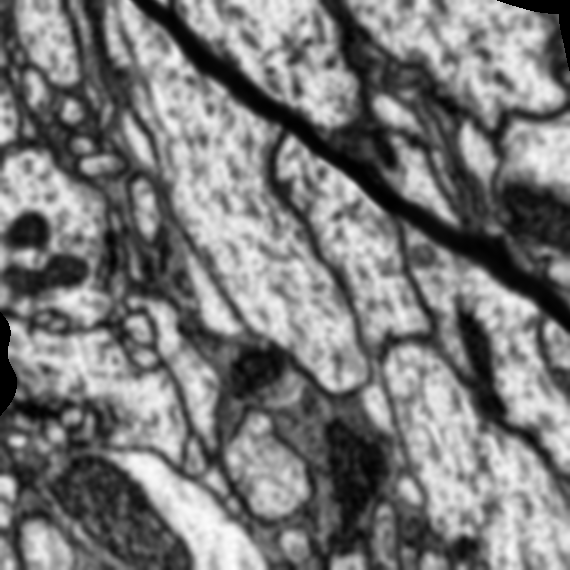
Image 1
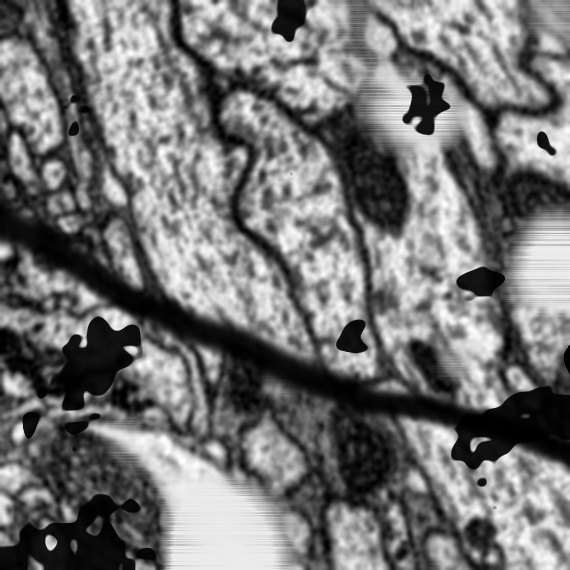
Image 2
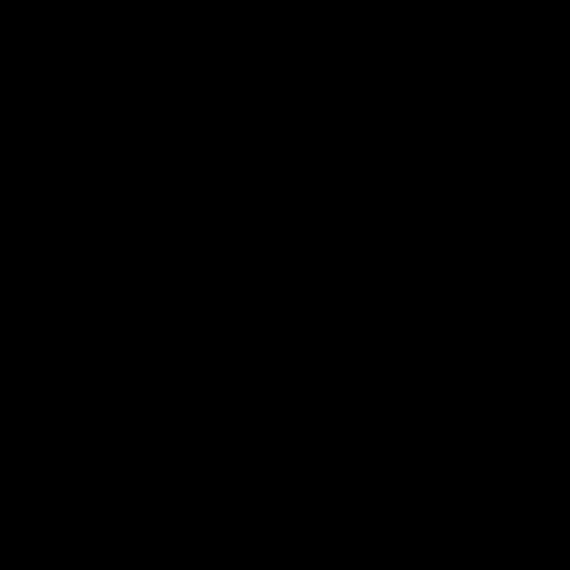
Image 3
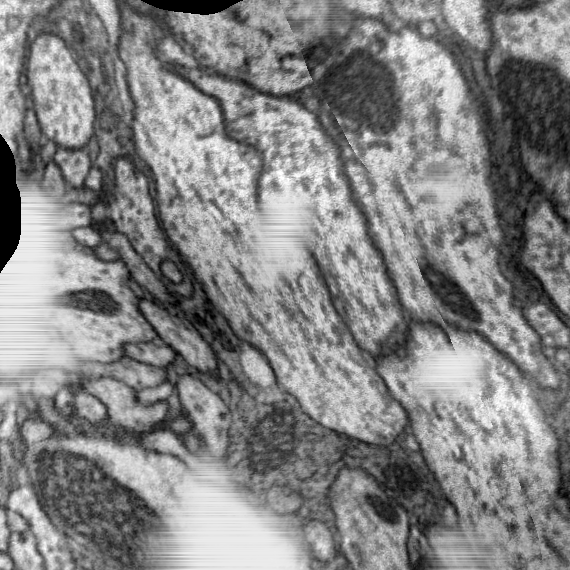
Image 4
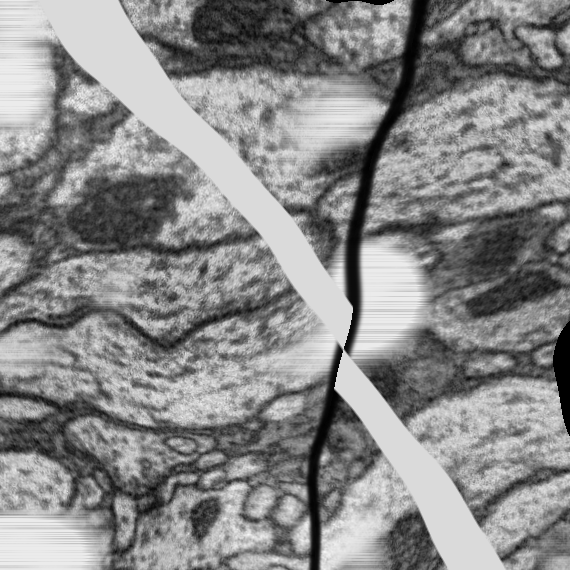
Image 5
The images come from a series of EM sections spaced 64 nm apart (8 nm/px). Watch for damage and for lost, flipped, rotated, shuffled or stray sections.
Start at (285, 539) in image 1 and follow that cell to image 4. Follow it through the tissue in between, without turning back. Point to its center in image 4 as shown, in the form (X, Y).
(324, 544)

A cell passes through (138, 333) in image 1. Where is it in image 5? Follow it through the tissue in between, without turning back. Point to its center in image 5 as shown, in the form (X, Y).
(259, 507)

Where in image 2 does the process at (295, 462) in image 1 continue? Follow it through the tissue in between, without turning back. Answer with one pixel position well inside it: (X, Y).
(281, 466)

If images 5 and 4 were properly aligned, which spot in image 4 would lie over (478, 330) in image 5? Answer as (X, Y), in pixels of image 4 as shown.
(343, 504)

